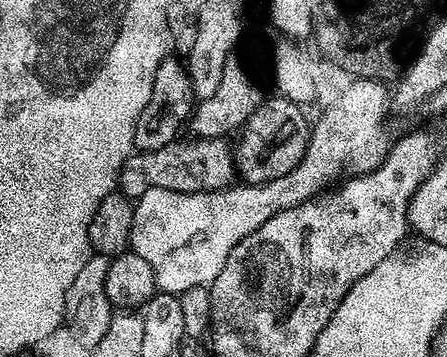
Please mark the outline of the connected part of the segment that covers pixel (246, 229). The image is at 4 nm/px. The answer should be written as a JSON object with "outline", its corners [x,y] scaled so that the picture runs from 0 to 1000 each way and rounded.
{"outline":[[[794,221],[723,308],[720,328],[700,339],[685,429],[644,487],[606,493],[584,515],[532,510],[481,538],[342,527],[306,552],[289,692],[340,745],[353,815],[405,824],[430,801],[470,798],[501,756],[519,689],[537,667],[555,667],[600,611],[705,557],[732,524],[727,515],[772,471],[785,471],[792,487],[848,471],[877,401],[877,381],[864,373],[864,303],[868,314],[875,291],[861,232]]]}

